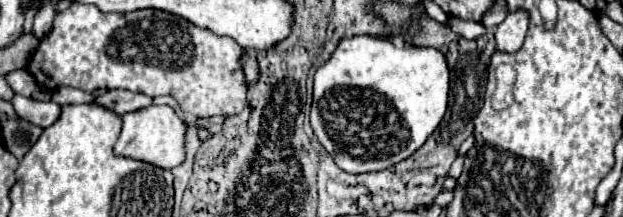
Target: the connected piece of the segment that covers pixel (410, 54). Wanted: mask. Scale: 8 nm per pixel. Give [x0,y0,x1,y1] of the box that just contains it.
[310,35,450,175]

